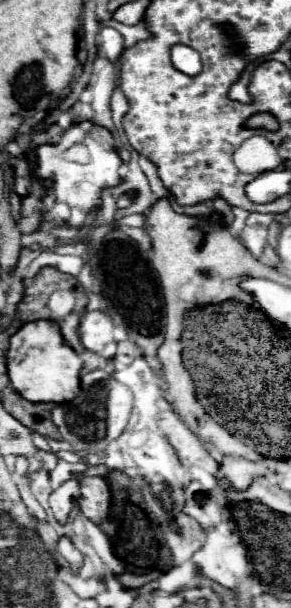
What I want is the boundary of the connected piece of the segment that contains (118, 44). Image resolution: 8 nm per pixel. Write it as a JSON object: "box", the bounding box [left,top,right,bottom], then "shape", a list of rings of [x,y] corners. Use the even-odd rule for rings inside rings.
{"box":[97,27,123,63],"shape":[[[101,27],[97,35],[97,47],[101,57],[105,57],[111,63],[117,63],[123,51],[123,35],[113,27]]]}

